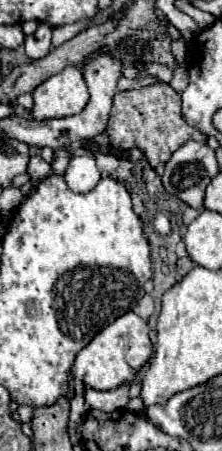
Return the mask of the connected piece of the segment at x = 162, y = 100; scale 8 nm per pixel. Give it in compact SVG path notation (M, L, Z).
M156 82L152 86L144 86L138 90L126 90L118 92L114 96L110 120L106 126L106 136L110 138L110 144L118 150L132 150L138 148L144 152L148 164L156 168L158 164L164 164L170 160L170 156L188 140L206 140L206 136L188 126L180 114L182 98L180 94L166 82Z

